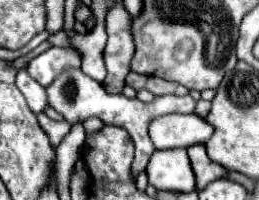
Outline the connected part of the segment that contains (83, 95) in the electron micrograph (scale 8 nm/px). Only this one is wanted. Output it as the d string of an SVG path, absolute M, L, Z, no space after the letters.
M65 70L49 88L47 88L47 98L49 98L49 106L55 108L57 112L61 112L67 122L77 124L83 122L87 118L101 118L105 124L113 124L113 126L121 126L129 132L135 145L135 164L131 168L131 176L133 180L137 180L137 176L145 170L151 154L153 154L153 144L149 144L149 134L147 134L147 126L153 118L163 116L163 114L191 114L195 110L195 100L187 94L187 96L157 96L153 102L141 102L139 98L127 98L123 94L109 94L103 84L99 84L97 80L85 76L81 70Z

